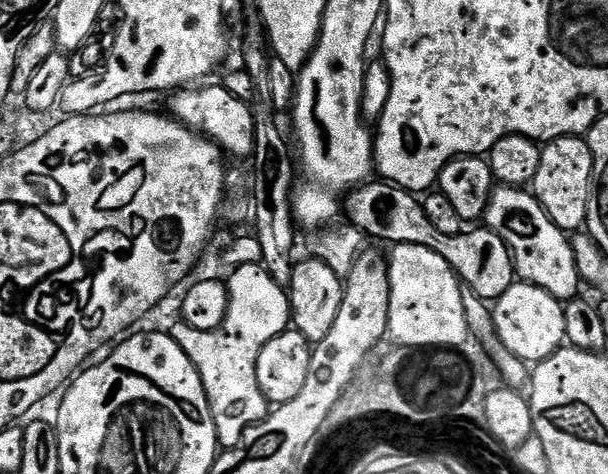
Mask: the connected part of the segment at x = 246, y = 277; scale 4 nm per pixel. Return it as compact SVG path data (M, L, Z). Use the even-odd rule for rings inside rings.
M262 262L255 264L241 264L236 266L230 273L232 273L231 279L228 278L226 280L227 292L229 293L229 309L225 313L225 321L220 327L213 329L212 331L202 331L201 329L193 329L188 323L180 321L170 332L171 338L177 341L177 345L181 345L181 349L187 354L189 361L193 361L193 365L197 369L197 373L205 385L205 397L209 401L209 409L213 413L213 425L217 429L220 448L223 449L238 445L243 434L245 434L253 424L260 423L261 420L267 416L269 404L265 396L261 393L261 385L257 385L257 357L261 357L261 349L265 349L265 345L268 341L273 337L277 337L283 331L288 330L289 324L291 323L291 301L288 292L282 287L282 285L278 284L277 281L273 279Z

